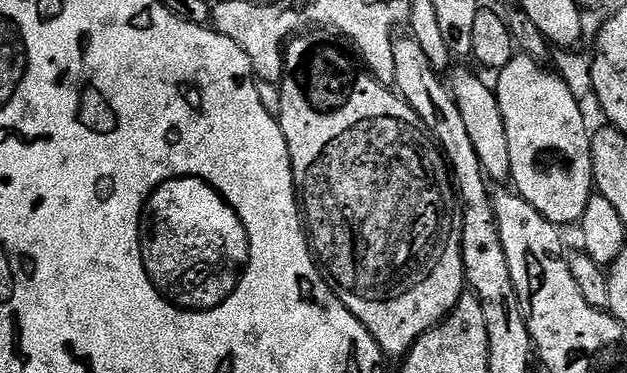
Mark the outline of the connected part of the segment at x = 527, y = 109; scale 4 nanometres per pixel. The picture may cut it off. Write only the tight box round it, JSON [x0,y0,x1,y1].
[493,55,593,227]

